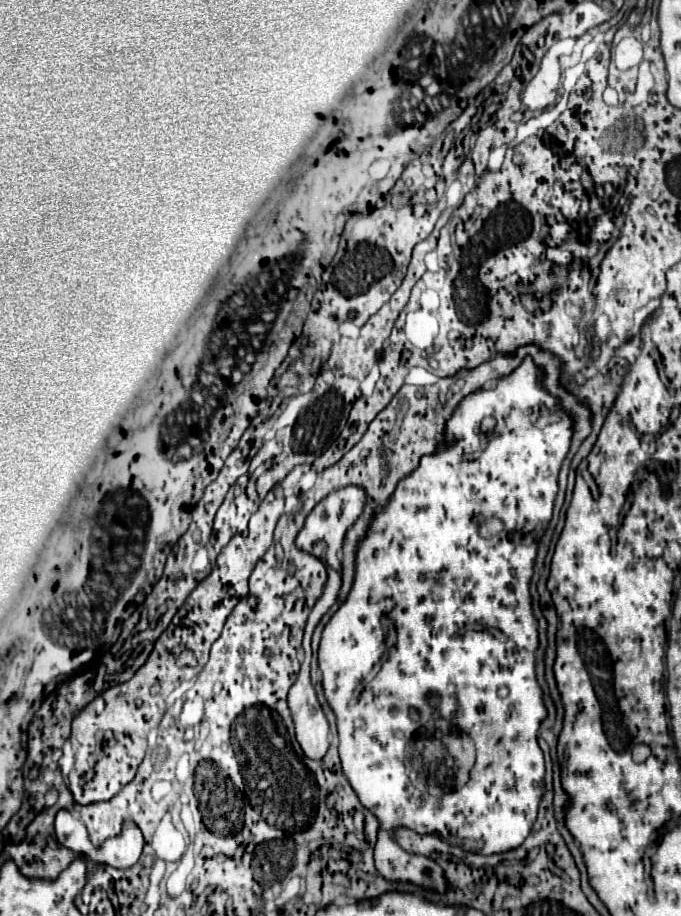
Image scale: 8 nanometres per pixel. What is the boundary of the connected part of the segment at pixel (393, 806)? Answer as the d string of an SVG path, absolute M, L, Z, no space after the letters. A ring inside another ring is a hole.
M524 359L522 365L510 375L498 381L496 389L482 389L476 391L472 395L468 395L466 399L460 401L456 413L448 419L446 423L446 441L440 443L440 449L436 449L434 455L426 455L422 457L418 469L408 475L406 479L400 481L400 485L396 487L396 493L392 495L392 501L372 519L372 525L368 529L366 541L360 543L358 553L356 553L356 579L352 585L352 591L346 599L346 603L334 613L334 617L328 621L328 625L324 627L322 633L322 641L320 641L320 651L318 651L318 663L320 663L320 671L322 671L322 685L324 685L324 695L338 719L338 737L340 737L340 761L342 761L342 769L344 775L348 777L352 789L356 791L360 803L370 809L378 821L380 821L380 837L378 843L374 847L374 859L376 859L376 869L378 873L394 883L416 883L424 889L432 889L438 891L440 895L444 895L450 889L450 883L442 871L442 867L438 863L434 863L432 859L424 857L424 855L416 855L416 853L408 853L402 847L396 845L396 841L392 839L392 829L396 827L408 827L416 833L432 833L432 835L440 835L440 839L450 841L450 843L458 843L464 851L468 853L480 853L480 855L494 855L494 853L506 853L512 851L516 847L520 847L524 843L524 839L528 837L534 821L536 821L536 813L538 813L538 803L542 799L542 777L544 777L544 755L542 749L538 747L536 741L536 733L540 727L540 721L546 717L546 709L542 703L542 691L536 683L536 675L534 675L534 651L538 647L538 623L532 615L532 605L530 605L530 593L528 593L528 585L530 585L530 577L532 577L532 563L536 557L536 541L542 535L542 531L548 527L550 519L552 519L552 507L554 507L554 499L558 493L558 471L560 465L570 449L570 437L572 437L572 421L566 417L566 413L562 413L560 401L550 397L538 383L536 383L536 367L530 359ZM484 417L494 417L496 419L496 429L492 433L482 433L480 431L480 421ZM480 515L484 517L492 517L498 515L504 525L506 531L500 533L498 537L486 541L478 535L478 519ZM390 617L396 625L398 631L398 641L394 645L394 649L390 651L388 659L382 663L380 671L376 673L376 677L364 685L364 689L360 691L362 681L366 679L366 675L374 669L374 665L382 659L384 653L384 633L382 633L382 619ZM494 631L500 631L504 637L494 637ZM428 695L440 695L440 717L452 721L454 725L458 725L464 733L468 733L474 741L476 741L476 763L470 771L470 781L454 791L452 795L444 795L444 797L432 797L430 795L418 791L416 787L412 787L408 775L406 775L406 767L404 767L404 751L406 751L406 743L410 741L410 737L414 735L414 731L432 715L432 709L428 705ZM424 871L430 871L430 875L426 875Z

